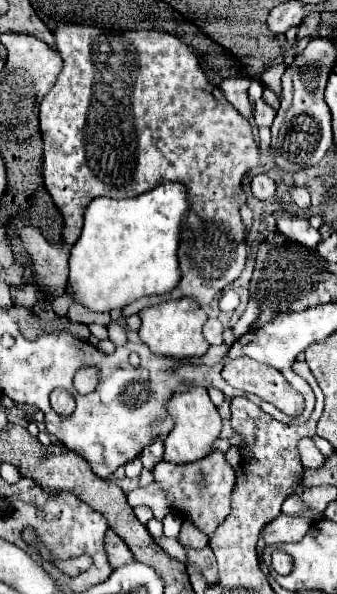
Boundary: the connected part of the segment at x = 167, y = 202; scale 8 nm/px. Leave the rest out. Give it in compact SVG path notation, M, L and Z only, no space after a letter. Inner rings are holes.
M164 183L132 199L92 199L84 211L84 231L70 251L70 299L104 313L146 295L170 293L180 281L176 251L180 219L186 213L186 191L180 183Z

